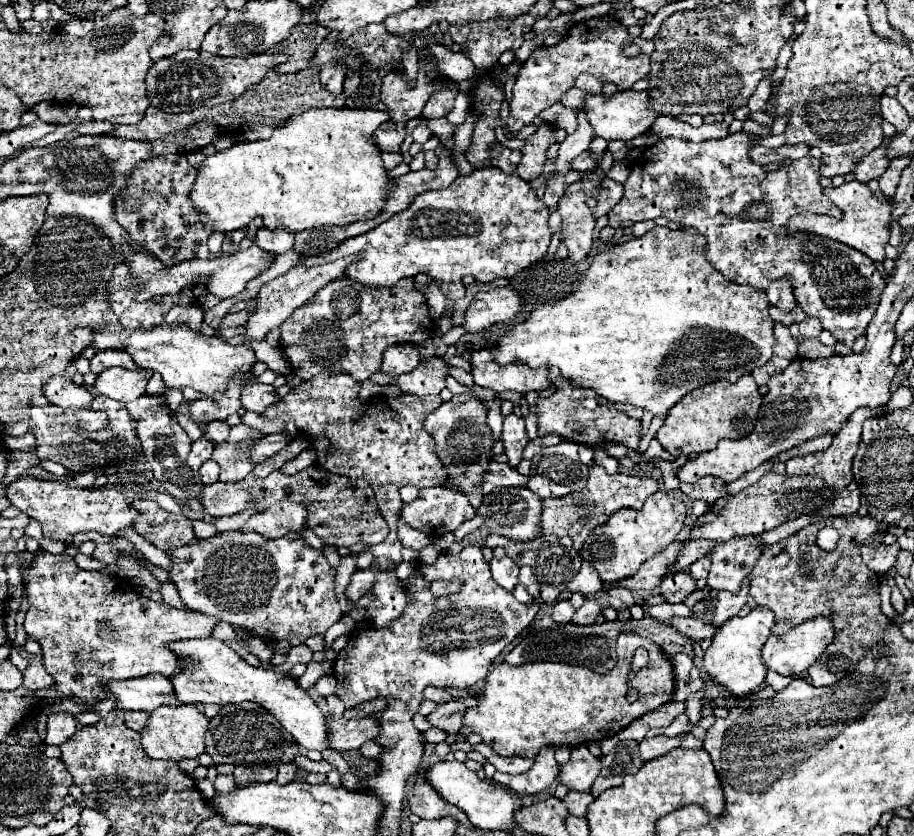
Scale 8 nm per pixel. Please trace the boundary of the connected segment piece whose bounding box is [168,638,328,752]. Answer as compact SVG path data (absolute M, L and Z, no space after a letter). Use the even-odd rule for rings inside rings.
M216 638L204 640L178 640L170 642L168 648L184 658L190 658L186 666L182 666L176 676L172 676L176 698L184 704L240 704L240 702L254 702L268 710L292 736L302 748L324 750L328 748L326 740L326 716L322 716L320 708L312 702L306 690L296 686L296 680L288 678L286 674L276 674L272 670L264 670L258 666L250 666L244 662L230 646Z

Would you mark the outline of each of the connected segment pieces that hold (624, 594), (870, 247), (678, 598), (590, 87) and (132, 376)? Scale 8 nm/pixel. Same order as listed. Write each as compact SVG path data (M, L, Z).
M606 586L606 588L610 588L608 598L610 598L610 606L614 610L626 610L634 604L632 592L628 588L622 588L622 586Z
M854 180L854 182L844 182L838 188L828 188L826 190L828 198L832 198L832 202L836 206L840 206L840 210L844 210L842 218L830 218L830 216L820 216L820 214L800 214L796 218L790 218L788 226L792 232L812 232L818 236L826 236L832 240L838 240L842 244L848 244L852 248L856 248L858 252L866 254L868 258L872 258L874 262L884 262L884 246L888 244L890 238L890 224L892 224L892 200L880 200L878 196L872 194L872 190Z
M674 572L666 576L660 584L660 596L670 602L670 604L682 604L694 590L696 590L696 580L690 576L690 572Z
M581 74L576 79L575 87L587 91L588 94L599 94L602 91L603 84L592 75Z
M106 368L98 374L94 390L118 402L132 402L146 394L146 382L152 376L150 370L132 372L126 368Z

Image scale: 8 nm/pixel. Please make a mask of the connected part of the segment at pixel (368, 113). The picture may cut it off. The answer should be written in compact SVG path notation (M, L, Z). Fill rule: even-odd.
M312 108L312 110L306 110L304 114L298 114L296 118L292 118L292 122L288 122L288 126L280 126L280 130L274 130L272 132L272 138L270 140L264 140L264 142L240 142L228 150L222 150L222 152L216 152L212 156L208 156L204 160L204 166L198 168L198 176L196 176L196 184L192 188L192 202L194 206L202 212L200 214L200 220L212 228L212 230L220 230L220 232L230 232L230 230L236 230L236 228L246 228L248 222L256 216L262 218L264 226L268 230L286 230L286 232L300 232L300 230L306 230L306 228L316 228L316 226L334 226L334 224L352 224L352 222L358 222L358 220L372 220L376 218L382 210L384 210L384 204L386 204L386 198L388 198L388 192L396 186L396 180L388 176L388 170L380 158L380 148L372 142L372 134L374 130L388 122L390 120L390 114L388 112L382 112L382 110L350 110L350 108Z

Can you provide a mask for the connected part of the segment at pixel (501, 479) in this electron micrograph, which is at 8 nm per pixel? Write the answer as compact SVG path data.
M492 462L486 472L484 472L484 478L482 478L482 484L480 484L480 490L482 490L482 496L502 488L502 486L526 486L528 478L518 474L518 470L514 470L512 466L508 464L498 464L498 462Z

